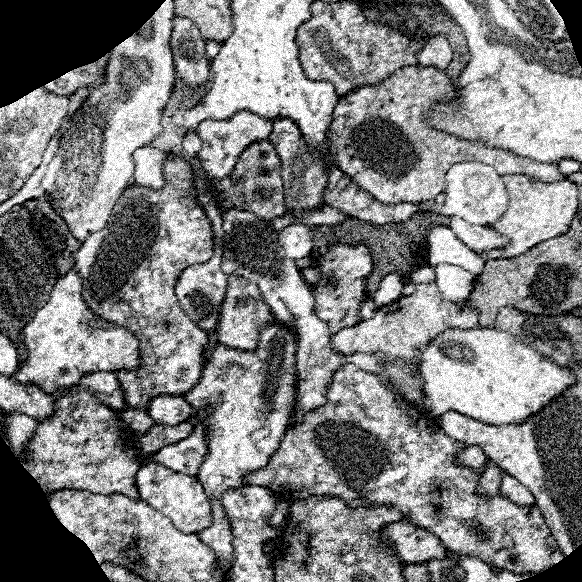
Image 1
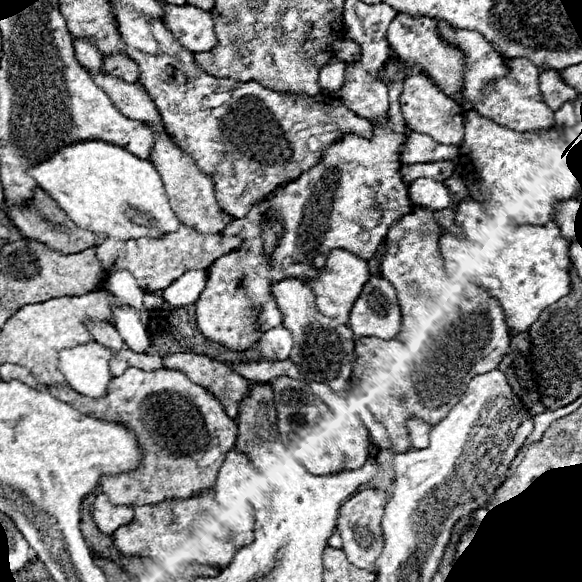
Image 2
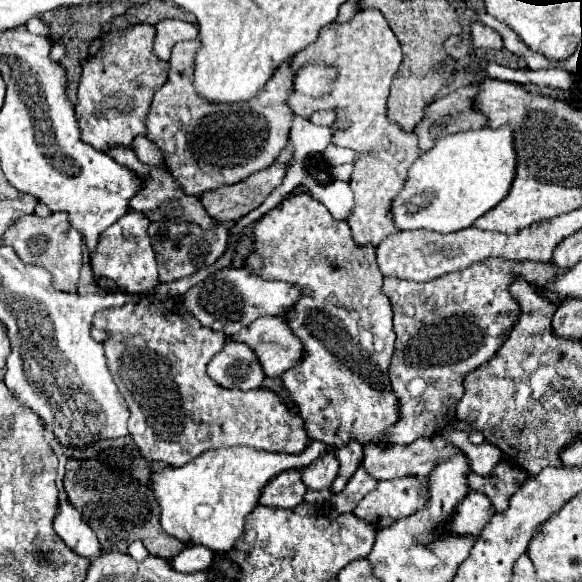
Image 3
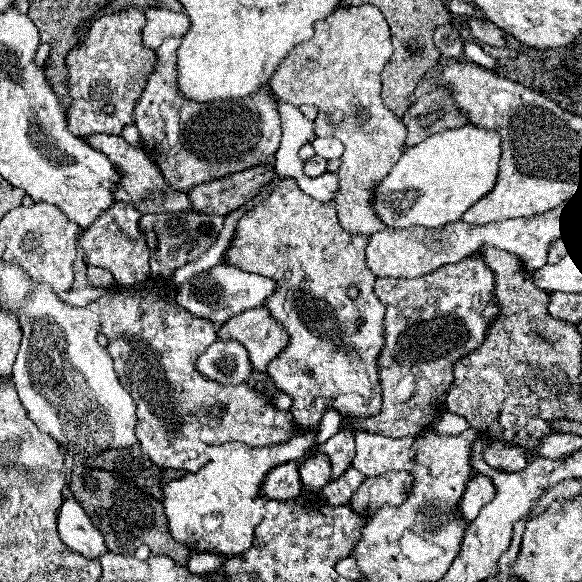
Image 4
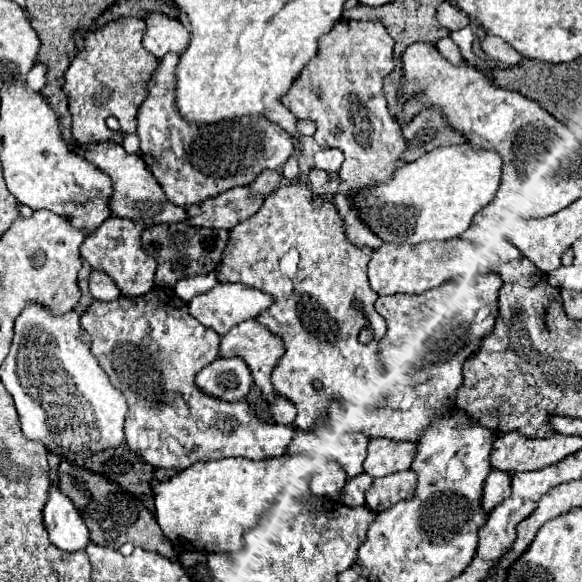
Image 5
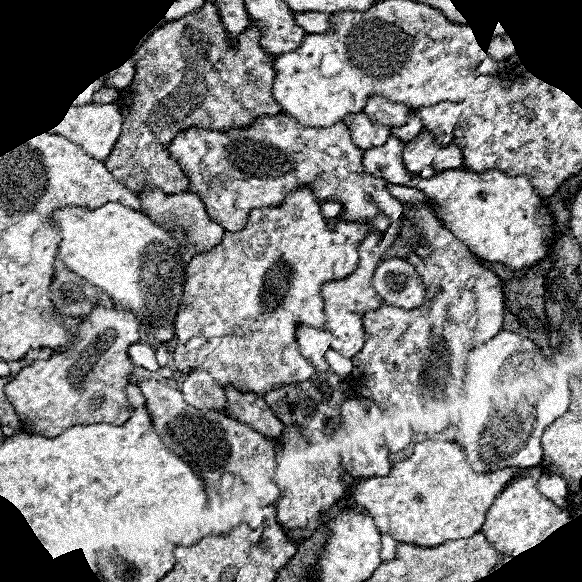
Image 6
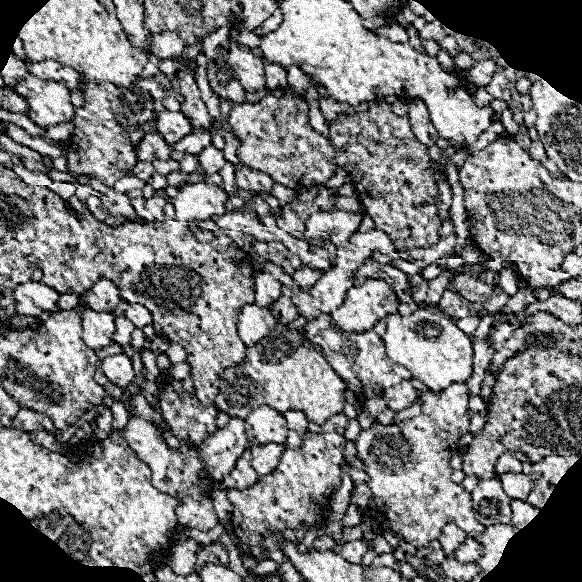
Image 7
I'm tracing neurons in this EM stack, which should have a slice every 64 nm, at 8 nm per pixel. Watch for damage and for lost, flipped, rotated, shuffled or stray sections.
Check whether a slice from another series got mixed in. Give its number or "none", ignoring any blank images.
7

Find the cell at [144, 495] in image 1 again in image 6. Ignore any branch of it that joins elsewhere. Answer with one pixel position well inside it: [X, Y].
[381, 111]

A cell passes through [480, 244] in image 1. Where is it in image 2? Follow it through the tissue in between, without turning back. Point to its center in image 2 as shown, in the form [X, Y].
[107, 334]

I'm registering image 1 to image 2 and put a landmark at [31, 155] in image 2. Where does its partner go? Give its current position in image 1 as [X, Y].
[564, 394]

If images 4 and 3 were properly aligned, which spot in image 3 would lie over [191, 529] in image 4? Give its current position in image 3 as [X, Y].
[183, 522]

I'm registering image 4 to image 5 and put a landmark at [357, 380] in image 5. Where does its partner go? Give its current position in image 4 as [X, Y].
[352, 366]

